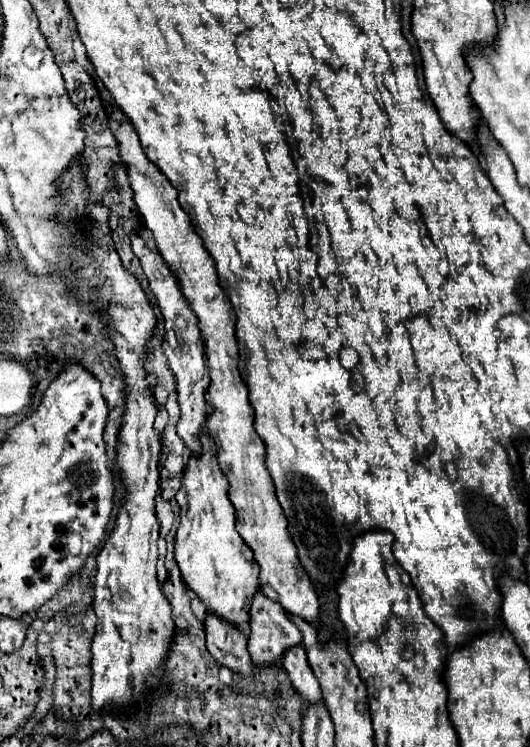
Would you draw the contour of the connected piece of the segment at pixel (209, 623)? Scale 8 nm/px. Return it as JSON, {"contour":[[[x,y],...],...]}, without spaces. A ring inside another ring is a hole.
{"contour":[[[206,613],[204,629],[206,647],[220,665],[230,667],[232,671],[250,673],[252,659],[246,647],[248,639],[236,625],[228,625],[222,617],[216,617],[216,613]]]}

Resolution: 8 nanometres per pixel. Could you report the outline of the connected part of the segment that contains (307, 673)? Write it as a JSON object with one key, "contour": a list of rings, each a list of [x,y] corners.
{"contour":[[[294,645],[292,649],[286,649],[282,657],[282,665],[296,687],[296,691],[306,699],[306,703],[318,703],[322,701],[320,683],[316,681],[316,675],[312,673],[312,667],[306,659],[306,649],[302,645]]]}

